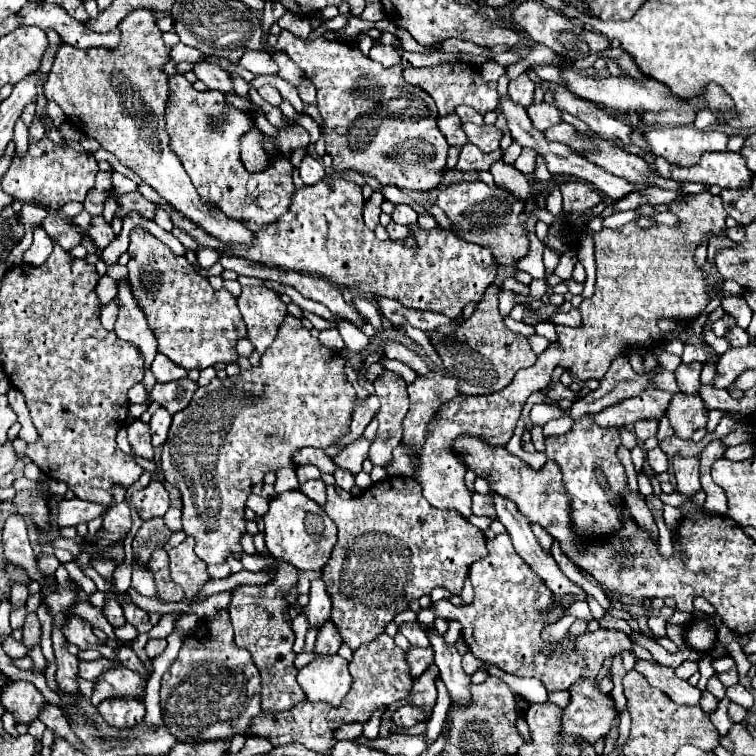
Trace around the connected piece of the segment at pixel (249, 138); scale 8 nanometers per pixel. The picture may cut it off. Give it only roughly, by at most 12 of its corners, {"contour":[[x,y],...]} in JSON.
{"contour":[[257,127],[241,139],[241,159],[249,171],[269,165],[267,135]]}

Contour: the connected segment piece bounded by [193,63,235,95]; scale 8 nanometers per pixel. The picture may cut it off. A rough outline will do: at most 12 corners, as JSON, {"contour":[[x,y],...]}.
{"contour":[[195,63],[195,73],[209,89],[235,95],[229,73],[209,63]]}

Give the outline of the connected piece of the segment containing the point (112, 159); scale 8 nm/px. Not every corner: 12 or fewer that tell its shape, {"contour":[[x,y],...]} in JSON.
{"contour":[[100,148],[93,156],[106,160],[113,171],[122,173],[136,184],[143,182],[136,173],[121,165],[113,154]]}

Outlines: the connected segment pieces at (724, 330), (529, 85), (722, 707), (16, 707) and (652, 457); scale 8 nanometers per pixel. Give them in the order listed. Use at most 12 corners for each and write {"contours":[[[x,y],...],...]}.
{"contours":[[[717,319],[711,325],[717,337],[725,337],[737,325],[735,319]],[[527,77],[509,83],[511,101],[533,105],[535,85]],[[719,701],[719,711],[711,715],[711,723],[719,735],[727,735],[733,721],[727,715],[727,705]],[[11,681],[1,703],[21,723],[37,719],[45,697],[27,681]],[[659,447],[647,451],[647,461],[655,473],[669,467],[667,455]]]}

